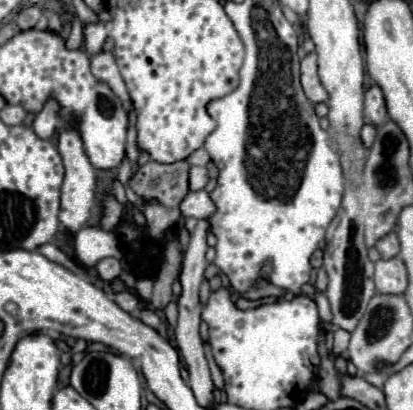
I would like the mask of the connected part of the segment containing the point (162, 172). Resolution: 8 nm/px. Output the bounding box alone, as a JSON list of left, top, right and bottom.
[128,160,190,210]

